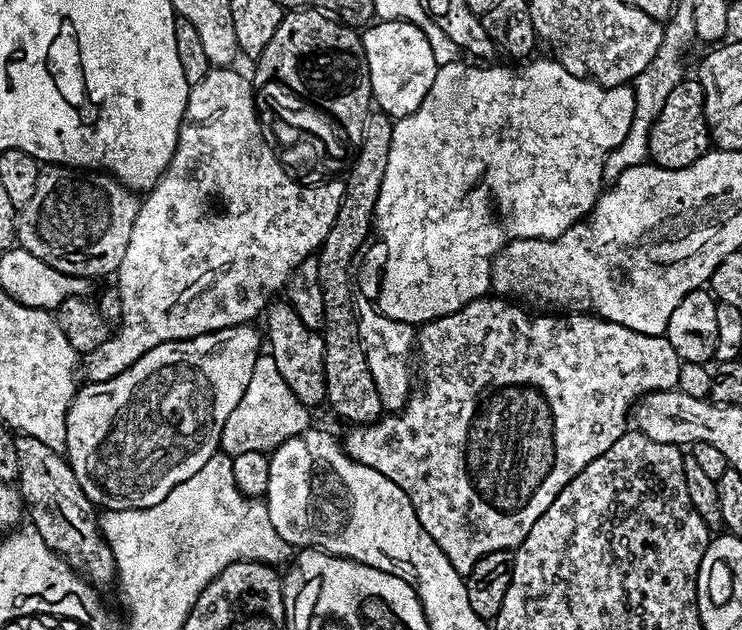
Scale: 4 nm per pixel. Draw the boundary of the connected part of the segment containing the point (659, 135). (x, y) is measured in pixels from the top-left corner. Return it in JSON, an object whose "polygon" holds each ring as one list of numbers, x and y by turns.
{"polygon":[[684,78,666,98,649,132,648,160,659,168,685,168,709,151,708,123,704,117,704,91,699,79]]}

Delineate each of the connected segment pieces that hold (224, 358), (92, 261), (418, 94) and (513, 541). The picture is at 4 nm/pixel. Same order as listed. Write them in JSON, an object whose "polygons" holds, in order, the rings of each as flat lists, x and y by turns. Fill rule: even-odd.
{"polygons":[[[251,323,236,324,232,328,207,332,194,338,162,342,162,346,154,346,154,350,146,350,146,354,142,354,142,358,138,358,138,362,134,362,129,368,122,370,122,374,118,374,106,382,97,384,88,382,85,383,85,388,84,385,77,387,76,396,66,414,66,440,63,455,66,457,68,465,74,470,74,478,78,478,78,486,82,486,82,494,86,494,86,498,90,498,93,506,99,506,110,512,158,506,158,502,162,502,162,498,166,498,166,494,170,494,170,490,174,490,174,486,178,486,178,482,186,482,186,478,198,474,198,470,202,470,202,466,206,466,206,462,210,462,210,458,217,455,220,448,220,435,223,427,226,426,226,420,230,417,230,412,238,406,239,399,242,398,246,386,250,383,256,359,262,352,261,329,259,332,258,329,252,327,256,326]],[[62,164,41,167,38,187,34,189,30,202,18,210,16,217,16,239,19,247,30,250,34,258,42,258,46,266,62,270,67,276,108,276,119,272,126,246,130,242,130,230,134,230,134,218,141,201,137,193,126,184,108,174,96,170,77,170]],[[380,20,363,29,362,39,366,50,366,62,370,70,370,86,375,107,392,117,393,121,406,118,422,106,438,67,433,41,422,34,418,26,405,20]],[[489,294,481,296,480,299,470,302,466,307,458,312,451,312,445,316,439,316,436,320,431,320,425,324,419,325,418,331,414,336,414,344,418,349,418,372,424,375,424,392,428,396,409,395,408,403,404,405,399,414,384,414,379,420,375,420,373,424,361,424,359,426,349,427,348,433,342,436,342,447,352,460,362,462,362,466,370,466,374,470,378,470,378,474,386,474,386,478,390,478,390,482,394,482,394,486,398,486,407,497,410,498,407,508,413,510,409,513,412,527,420,529,422,538,433,539,438,542,438,546,442,550,442,554,446,554,446,558,450,558,450,566,454,566,454,570,458,570,458,574,467,578,470,570,474,570,476,563,486,554,491,552,507,552,519,548,521,542,526,538,526,534,530,534,530,526,534,526,534,522,538,522,538,518,542,518,542,514,546,514,546,510,550,506,550,502,554,502,554,498,558,498,561,490,572,481,575,476,581,472,586,466,590,466,590,462,594,462,594,458,598,458,602,454,606,454,606,450,610,450,610,446,614,446,614,442,618,442,618,438,629,427,630,413,633,411,634,405,641,397,650,392,670,391,676,388,678,382,678,374,680,373,680,365,682,363,680,356,674,350,674,346,670,346,667,335,651,336,650,334,642,334,638,330,630,330,626,326,622,326,618,322,610,322,604,320,595,314,552,314,556,316,531,316,528,312,523,312,521,305,516,302,509,302,504,298,497,298,495,295]]]}

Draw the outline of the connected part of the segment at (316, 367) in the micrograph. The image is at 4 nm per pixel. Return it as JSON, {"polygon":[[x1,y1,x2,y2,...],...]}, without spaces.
{"polygon":[[273,302,266,309,268,332,266,328,266,348,274,358,278,371,282,374,295,398,309,410,315,404,325,403,328,391,324,381,324,338,317,329,308,328,287,302]]}

